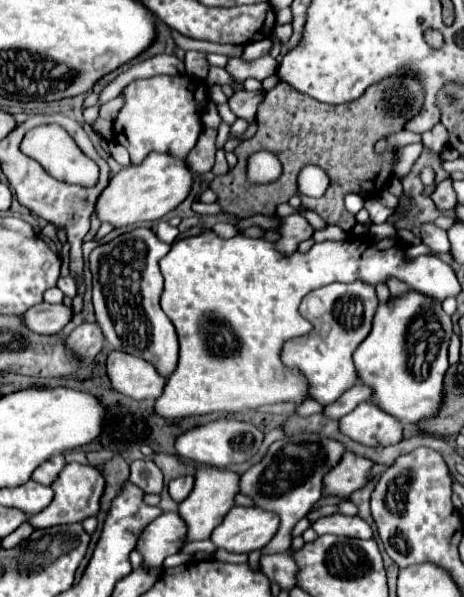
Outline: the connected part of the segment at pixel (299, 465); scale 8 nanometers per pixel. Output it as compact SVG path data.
M301 433L275 441L269 447L269 453L261 459L261 463L253 465L247 473L241 475L239 493L251 497L255 507L277 513L281 519L277 533L261 549L261 555L285 553L291 547L291 531L295 523L301 517L305 517L313 503L321 497L321 479L329 469L333 469L339 463L341 455L343 443L315 433Z

